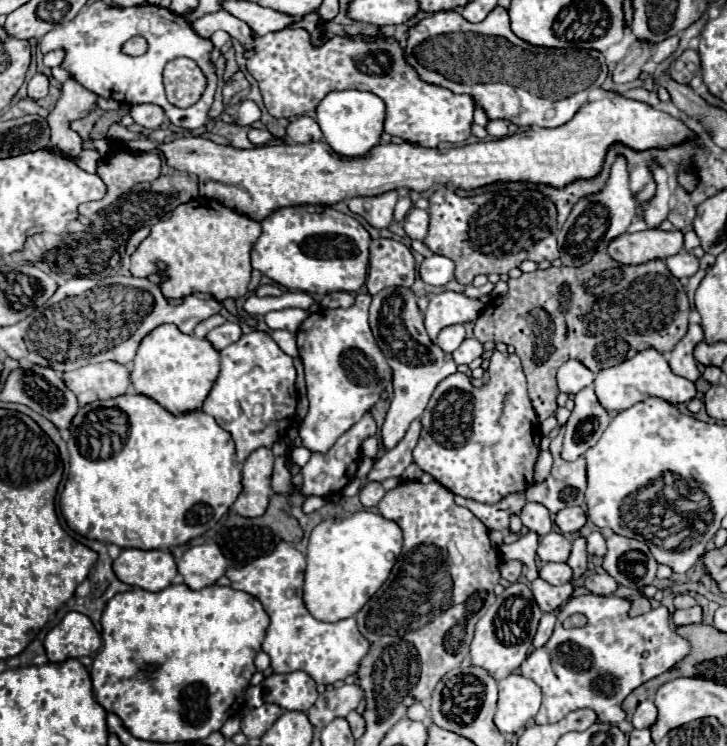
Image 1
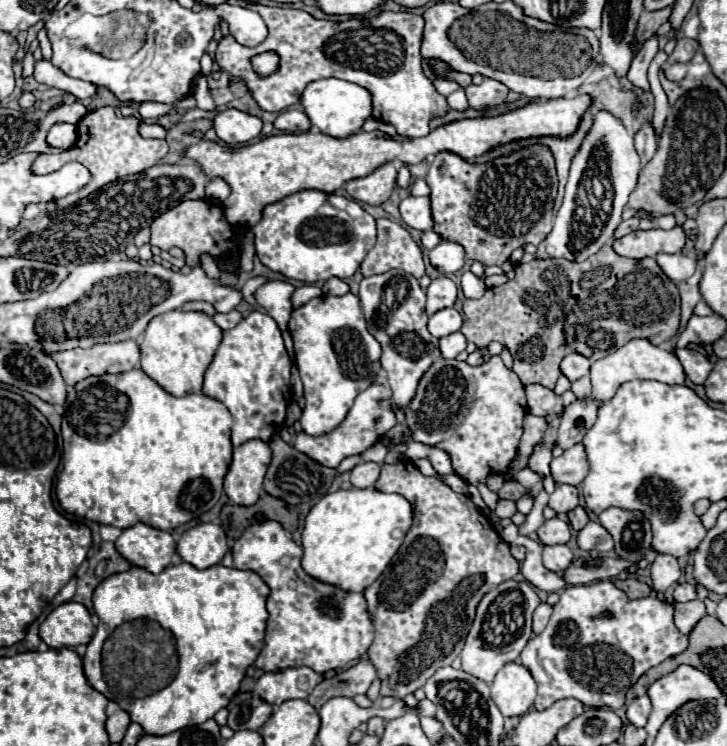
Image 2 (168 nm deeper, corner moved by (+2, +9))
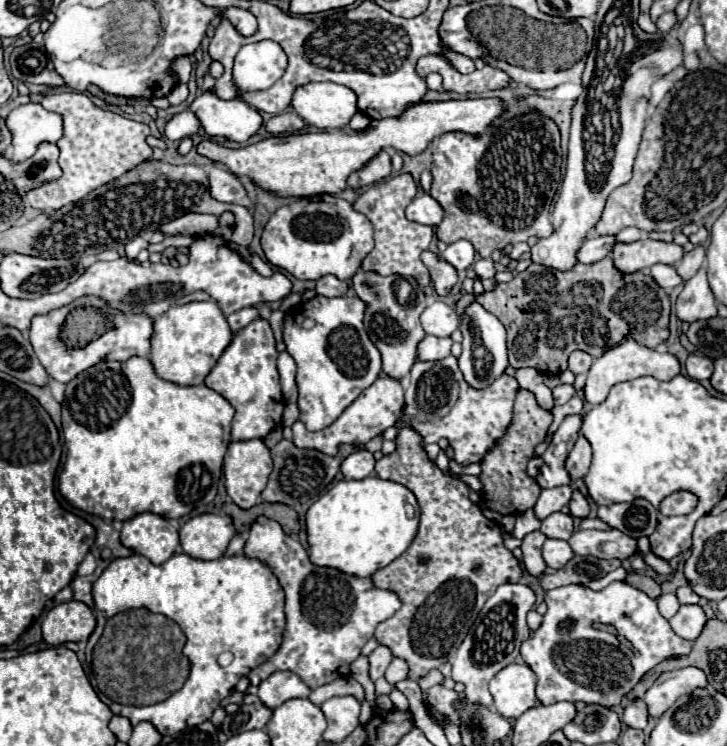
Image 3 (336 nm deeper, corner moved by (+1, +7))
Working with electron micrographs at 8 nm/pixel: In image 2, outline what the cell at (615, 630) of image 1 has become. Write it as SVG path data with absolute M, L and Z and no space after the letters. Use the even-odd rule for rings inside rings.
M612 581L566 587L546 629L528 641L520 655L538 683L534 707L544 711L558 699L574 697L586 707L620 709L626 691L640 675L688 647L688 637L676 629L672 613L674 607L656 595L628 601ZM604 611L614 613L616 619L594 619Z

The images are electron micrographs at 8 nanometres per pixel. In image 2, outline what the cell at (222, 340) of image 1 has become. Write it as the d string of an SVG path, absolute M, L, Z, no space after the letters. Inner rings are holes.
M234 309L234 311L230 311L230 313L216 313L212 319L214 319L214 323L216 323L222 331L226 331L226 329L234 329L234 327L240 323L242 315Z

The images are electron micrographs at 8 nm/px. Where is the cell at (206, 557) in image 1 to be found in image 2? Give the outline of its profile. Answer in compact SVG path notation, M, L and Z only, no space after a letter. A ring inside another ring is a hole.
M200 523L182 533L178 539L178 555L182 561L196 569L208 569L218 565L226 555L226 533L216 523Z

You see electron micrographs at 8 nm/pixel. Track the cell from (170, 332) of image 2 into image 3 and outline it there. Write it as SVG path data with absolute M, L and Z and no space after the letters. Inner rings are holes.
M215 301L173 305L155 319L149 359L161 379L181 385L201 385L231 341L233 333Z

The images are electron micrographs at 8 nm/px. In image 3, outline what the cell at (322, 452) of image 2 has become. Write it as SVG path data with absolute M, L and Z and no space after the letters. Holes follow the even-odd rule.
M379 377L371 387L367 387L341 415L335 419L329 427L321 431L307 431L301 421L293 423L293 443L301 449L317 449L325 455L335 455L337 447L341 443L367 443L371 437L381 435L387 427L393 427L393 423L403 413L403 383L393 377Z

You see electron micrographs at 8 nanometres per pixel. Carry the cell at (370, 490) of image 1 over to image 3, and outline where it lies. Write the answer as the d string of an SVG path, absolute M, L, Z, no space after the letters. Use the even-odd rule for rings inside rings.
M359 449L343 459L341 473L345 475L345 479L365 479L365 475L373 475L373 467L373 453L369 453L367 449Z

